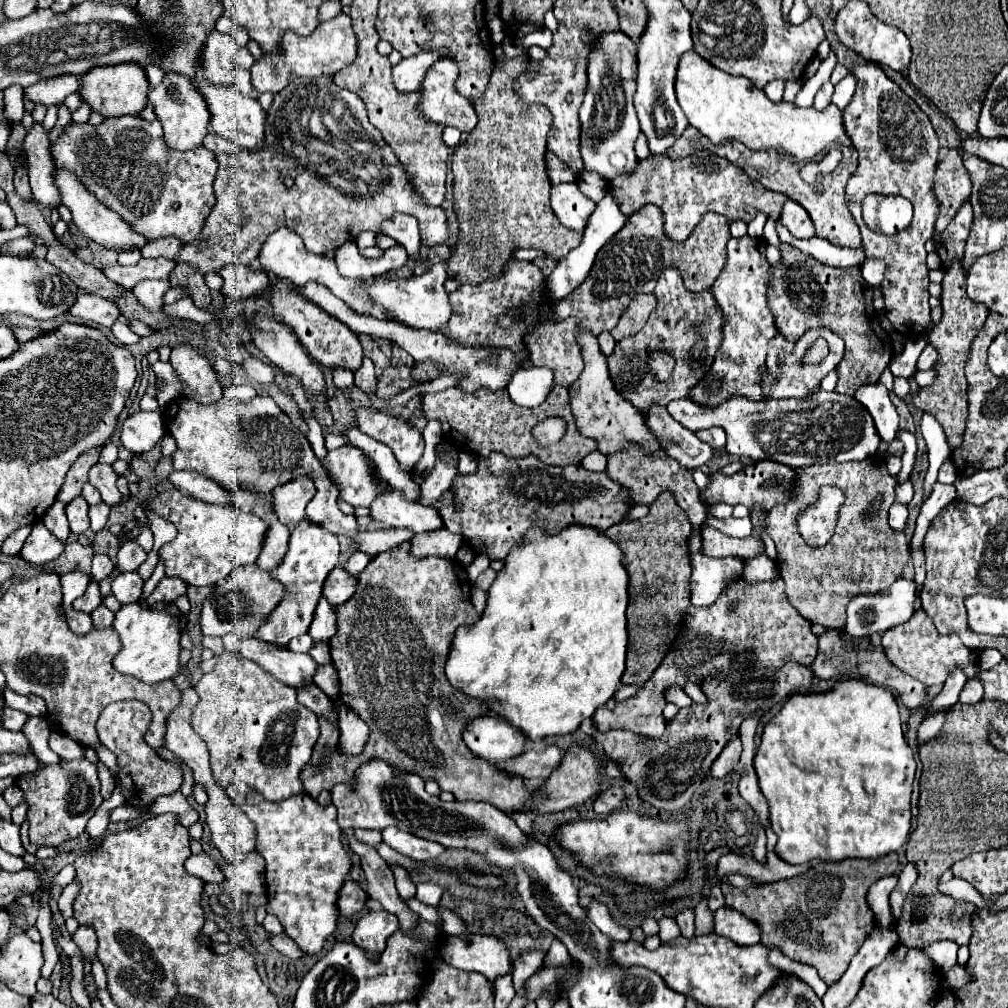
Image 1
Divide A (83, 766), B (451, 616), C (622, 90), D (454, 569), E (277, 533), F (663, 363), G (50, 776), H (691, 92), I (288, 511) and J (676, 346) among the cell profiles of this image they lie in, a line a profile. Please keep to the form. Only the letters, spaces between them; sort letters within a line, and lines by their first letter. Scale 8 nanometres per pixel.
A G
B D
C
E
F
H
I
J

